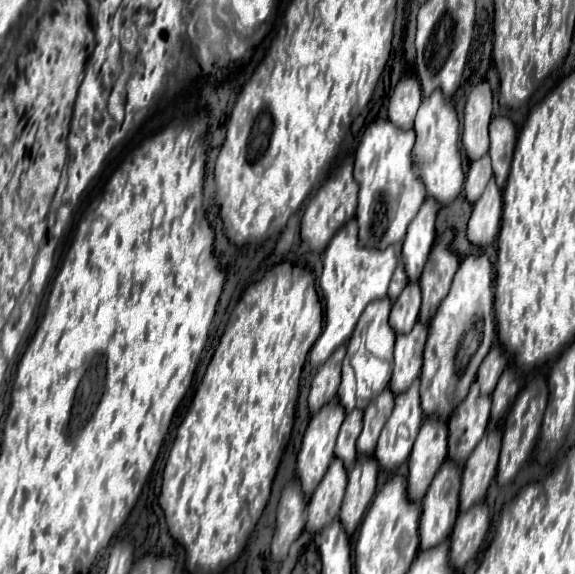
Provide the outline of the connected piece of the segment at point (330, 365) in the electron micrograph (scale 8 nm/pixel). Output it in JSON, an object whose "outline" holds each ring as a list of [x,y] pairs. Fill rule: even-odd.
{"outline":[[[338,348],[334,356],[316,372],[308,396],[308,410],[310,414],[316,414],[322,406],[326,406],[330,400],[336,398],[336,390],[340,384],[340,366],[346,356],[346,348]]]}

